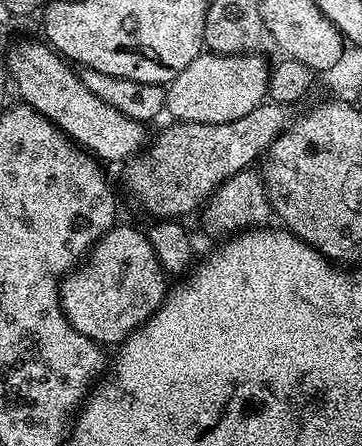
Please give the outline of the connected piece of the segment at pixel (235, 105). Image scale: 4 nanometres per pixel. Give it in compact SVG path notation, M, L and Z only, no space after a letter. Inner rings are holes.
M203 51L199 53L176 79L165 86L165 112L171 113L175 122L188 123L232 123L248 115L256 106L267 100L266 88L271 66L266 65L257 52L240 55L220 55Z

